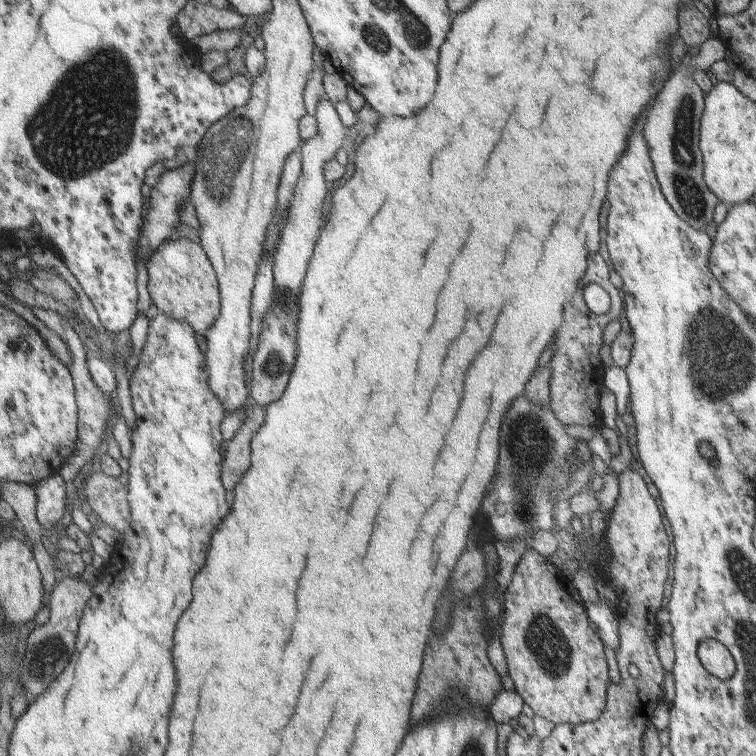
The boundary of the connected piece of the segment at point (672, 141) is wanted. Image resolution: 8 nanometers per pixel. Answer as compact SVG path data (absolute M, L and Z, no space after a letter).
M711 36L700 44L698 55L685 55L682 58L680 65L671 72L671 80L665 81L665 88L661 90L657 104L651 106L643 134L663 198L679 219L698 231L704 231L705 226L712 222L713 208L718 200L709 192L702 179L698 126L704 109L704 95L701 94L701 89L691 82L691 76L696 70L706 71L713 62L724 60L725 49L719 38Z

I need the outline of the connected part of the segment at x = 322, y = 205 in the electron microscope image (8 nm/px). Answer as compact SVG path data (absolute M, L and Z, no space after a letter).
M325 96L318 102L315 114L317 132L313 138L300 143L300 173L297 179L292 201L288 206L288 212L284 227L282 228L276 251L272 256L273 293L272 302L281 309L286 306L285 301L290 295L300 296L302 282L308 267L317 238L321 231L322 219L325 218L327 198L330 195L330 187L324 182L322 165L334 158L337 149L344 144L347 129L341 125L337 117L338 106L334 106Z

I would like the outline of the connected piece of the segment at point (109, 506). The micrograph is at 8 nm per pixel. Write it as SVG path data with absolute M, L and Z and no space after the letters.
M92 470L90 476L86 478L86 485L81 494L88 499L88 502L100 520L109 525L115 531L125 536L132 525L132 510L129 500L129 486L125 486L117 477L109 476L103 470Z

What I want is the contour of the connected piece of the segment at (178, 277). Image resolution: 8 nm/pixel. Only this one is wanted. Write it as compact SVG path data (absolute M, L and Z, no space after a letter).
M183 236L176 240L170 239L151 256L147 266L149 290L158 312L170 319L189 323L197 334L204 337L221 314L222 304L217 272L201 245Z

